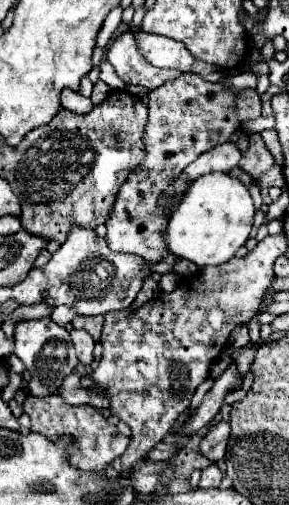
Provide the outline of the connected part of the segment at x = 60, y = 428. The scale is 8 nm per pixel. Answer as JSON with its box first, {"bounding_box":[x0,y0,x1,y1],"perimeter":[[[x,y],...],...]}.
{"bounding_box":[24,396,130,472],"perimeter":[[[28,396],[24,402],[24,412],[32,420],[32,432],[44,434],[50,440],[58,440],[62,434],[70,434],[76,438],[76,444],[68,448],[70,464],[82,470],[104,472],[108,464],[112,464],[118,456],[122,456],[130,444],[130,438],[122,436],[112,424],[104,420],[104,416],[92,406],[70,406],[60,396]]]}

